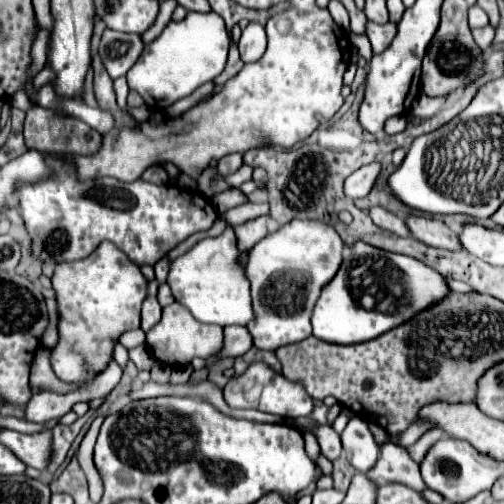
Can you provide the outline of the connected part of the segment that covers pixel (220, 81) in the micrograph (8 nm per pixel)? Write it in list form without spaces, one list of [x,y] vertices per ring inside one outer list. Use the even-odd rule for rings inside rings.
[[[230,33],[230,49],[228,54],[227,63],[224,71],[214,80],[215,85],[224,85],[229,79],[234,77],[244,66],[243,61],[240,58],[239,51]]]

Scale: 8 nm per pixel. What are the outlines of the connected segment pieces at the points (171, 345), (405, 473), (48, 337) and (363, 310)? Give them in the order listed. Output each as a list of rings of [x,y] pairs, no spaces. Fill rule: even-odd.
[[[173,302],[171,306],[163,308],[161,322],[153,330],[147,332],[147,346],[155,360],[159,360],[165,366],[177,368],[177,366],[191,364],[193,358],[207,360],[207,358],[217,356],[223,348],[223,328],[197,322],[189,314],[189,310],[183,310],[183,306],[179,302]]]
[[[393,442],[385,444],[385,452],[381,452],[377,464],[365,474],[369,480],[375,482],[375,486],[397,482],[405,484],[417,492],[425,490],[425,482],[419,474],[419,464],[411,460],[407,450],[403,446],[397,446]]]
[[[55,306],[53,310],[49,310],[49,326],[45,328],[45,334],[41,336],[41,342],[49,348],[57,344],[57,308]]]
[[[357,240],[345,254],[335,278],[321,290],[313,310],[313,336],[333,344],[359,344],[401,326],[449,294],[447,280],[421,260],[393,254]]]

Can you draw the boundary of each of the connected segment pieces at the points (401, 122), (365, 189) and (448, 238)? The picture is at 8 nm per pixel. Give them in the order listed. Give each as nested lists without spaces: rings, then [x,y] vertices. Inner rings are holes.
[[[393,116],[393,118],[389,118],[387,122],[385,122],[385,128],[383,128],[383,132],[385,134],[397,134],[397,132],[403,132],[405,128],[407,128],[407,124],[405,124],[407,120],[403,118],[403,116]]]
[[[373,162],[373,164],[367,164],[363,168],[359,168],[357,172],[353,172],[347,180],[345,180],[345,196],[349,196],[351,200],[357,200],[357,198],[363,198],[371,192],[377,176],[381,172],[381,164],[379,162]]]
[[[409,214],[405,220],[409,232],[413,238],[425,242],[427,246],[435,248],[445,248],[445,250],[459,250],[459,234],[449,230],[441,220],[429,218],[429,216],[419,216],[419,214]]]

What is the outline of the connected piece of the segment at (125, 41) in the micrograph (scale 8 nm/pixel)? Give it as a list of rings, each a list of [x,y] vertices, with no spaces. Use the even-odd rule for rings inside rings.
[[[105,30],[101,36],[99,44],[99,56],[109,72],[109,76],[115,80],[119,76],[125,76],[127,70],[137,62],[141,50],[143,50],[143,40],[139,34],[125,34],[125,32],[113,32]]]

